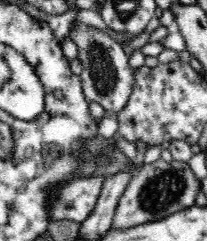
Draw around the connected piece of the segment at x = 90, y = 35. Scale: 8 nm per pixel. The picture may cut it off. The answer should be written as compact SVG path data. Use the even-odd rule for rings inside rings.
M77 20L73 21L68 33L78 47L78 58L82 61L80 78L85 100L101 105L107 116L119 114L126 107L135 83L134 69L129 66L129 58L123 52L123 45L111 38L109 33L81 24Z

